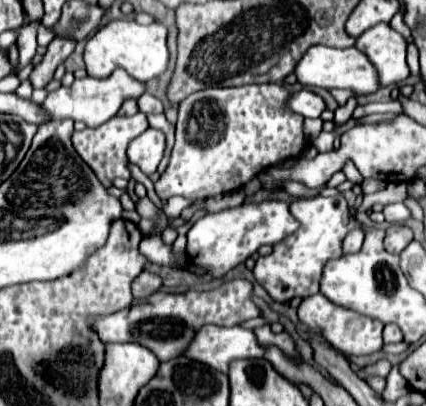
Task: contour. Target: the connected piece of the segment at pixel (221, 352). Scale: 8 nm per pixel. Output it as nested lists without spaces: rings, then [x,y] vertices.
[[[200,327],[186,351],[182,353],[188,359],[214,367],[216,371],[226,373],[230,361],[234,359],[252,359],[262,357],[264,349],[258,345],[254,331],[244,327]]]

